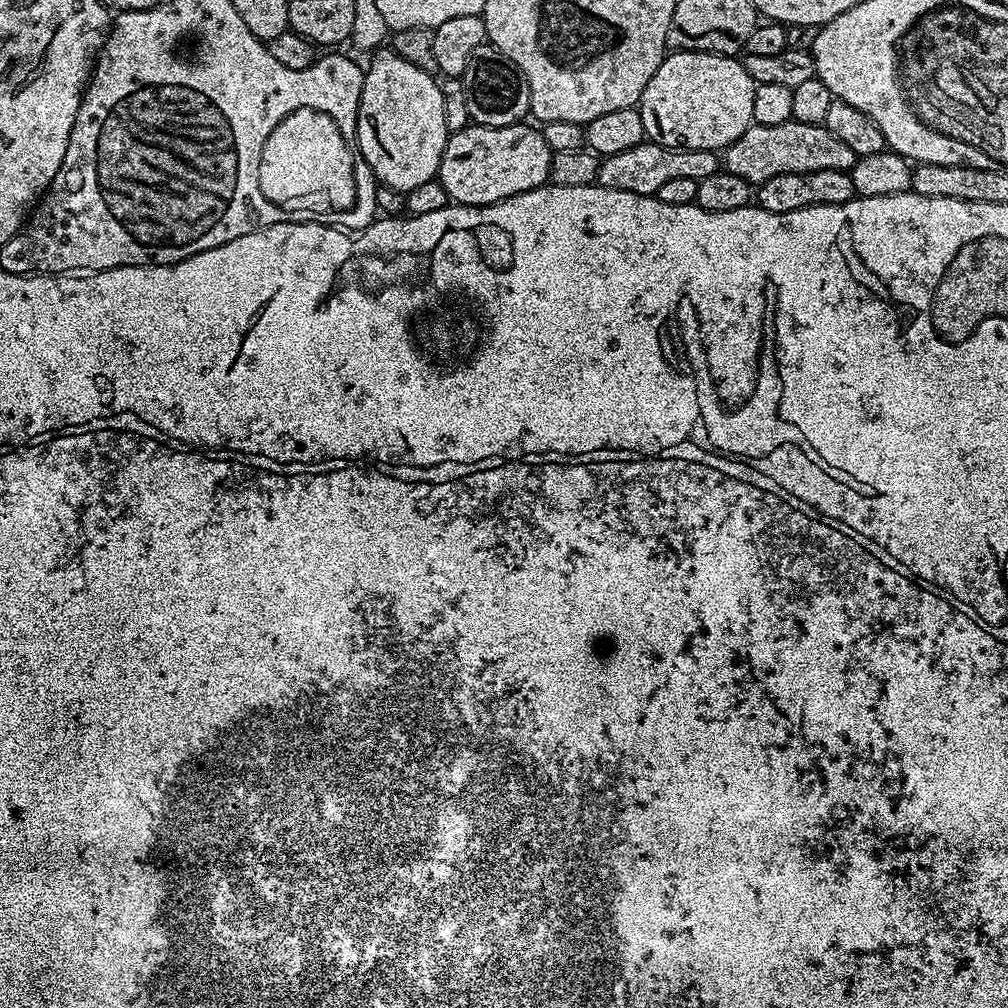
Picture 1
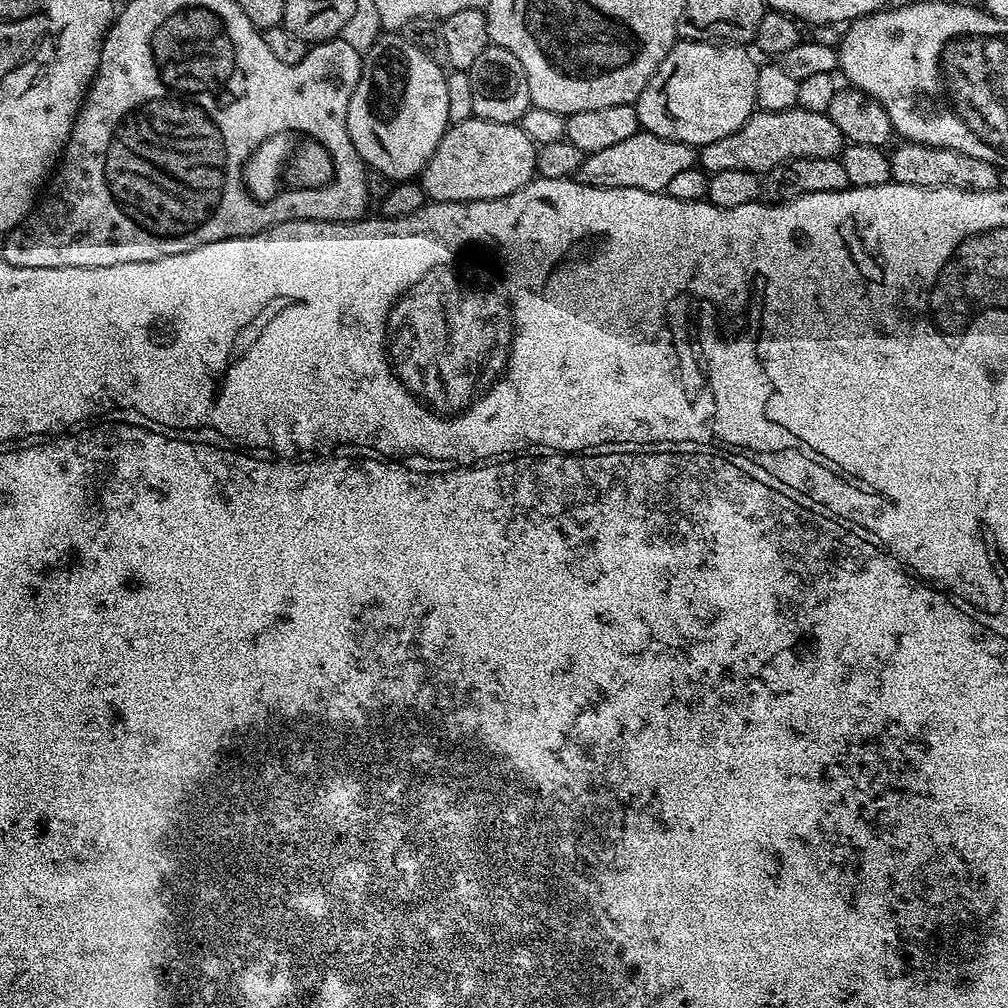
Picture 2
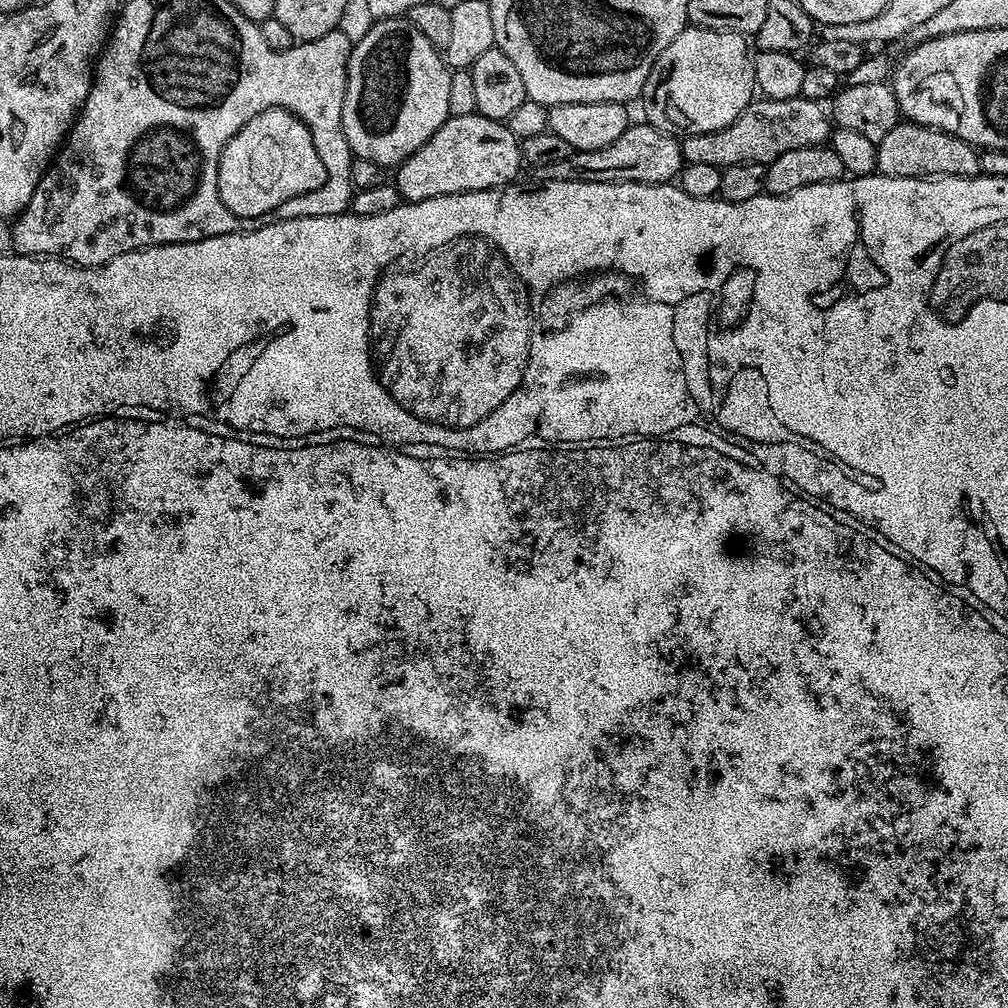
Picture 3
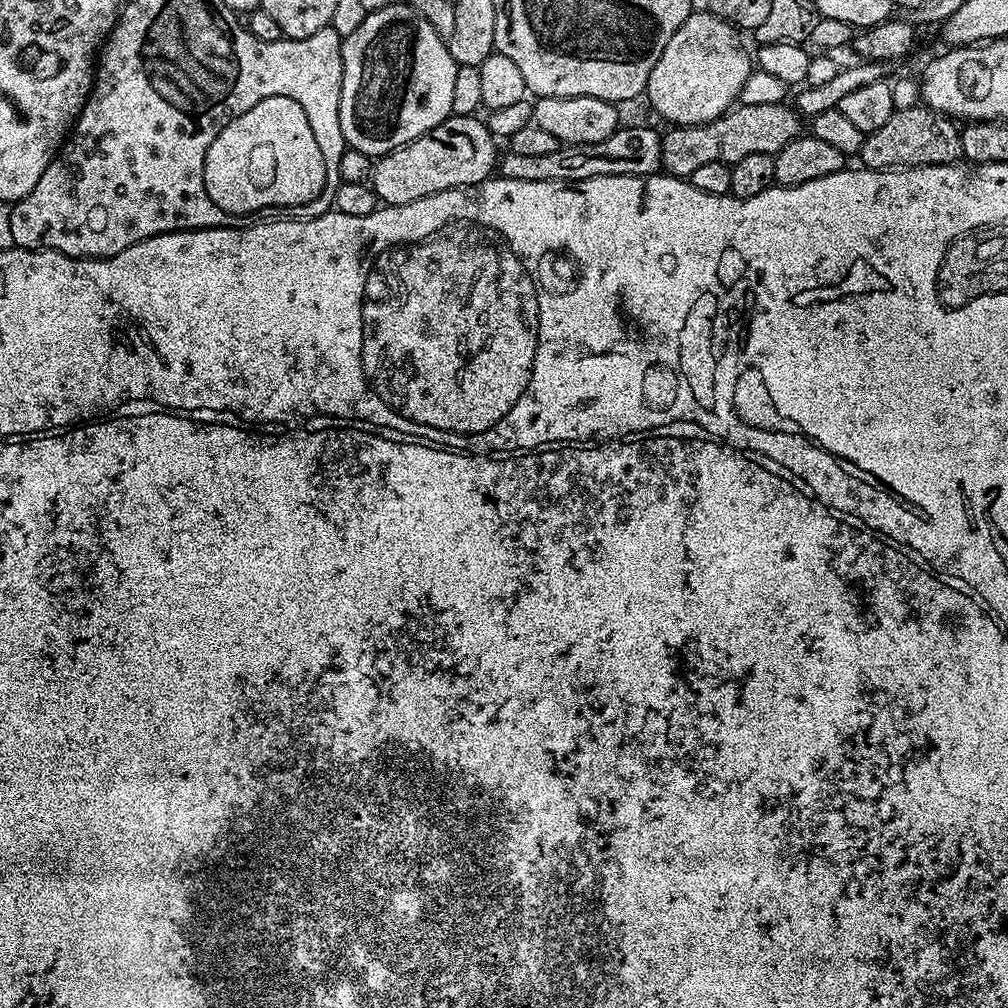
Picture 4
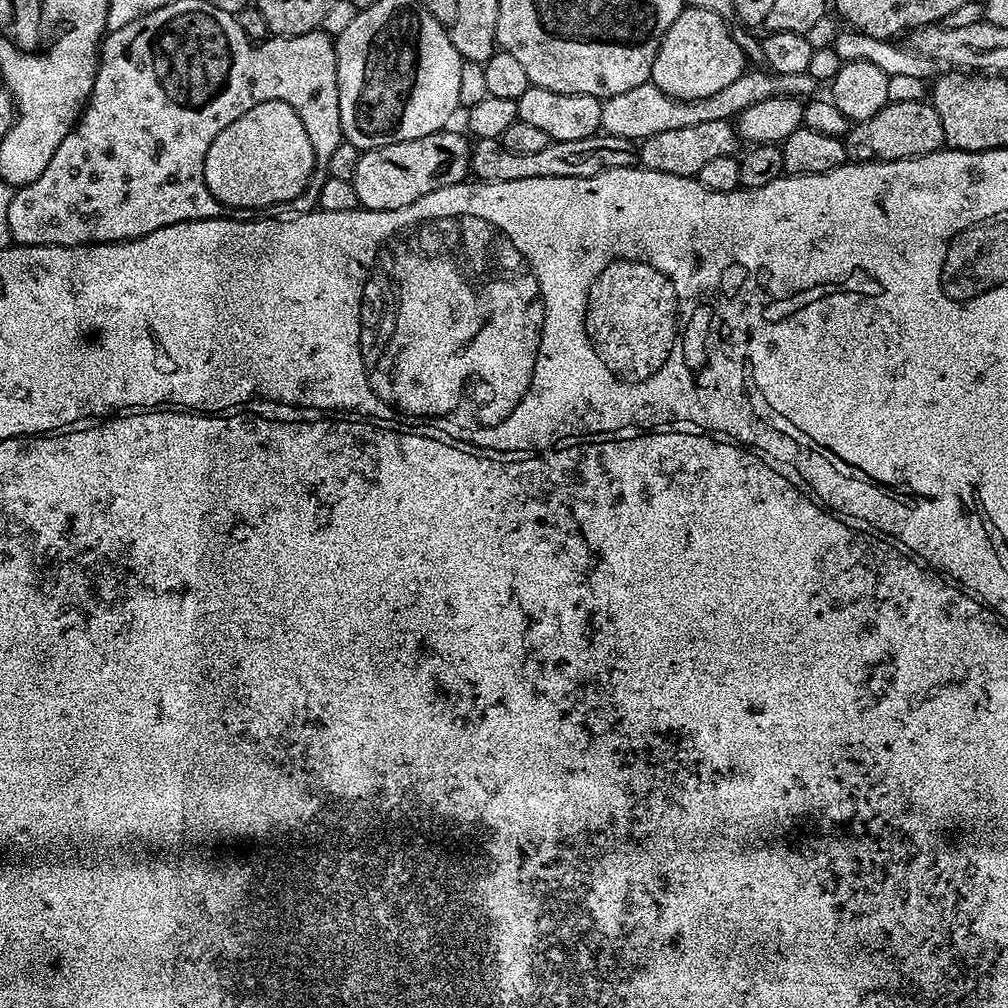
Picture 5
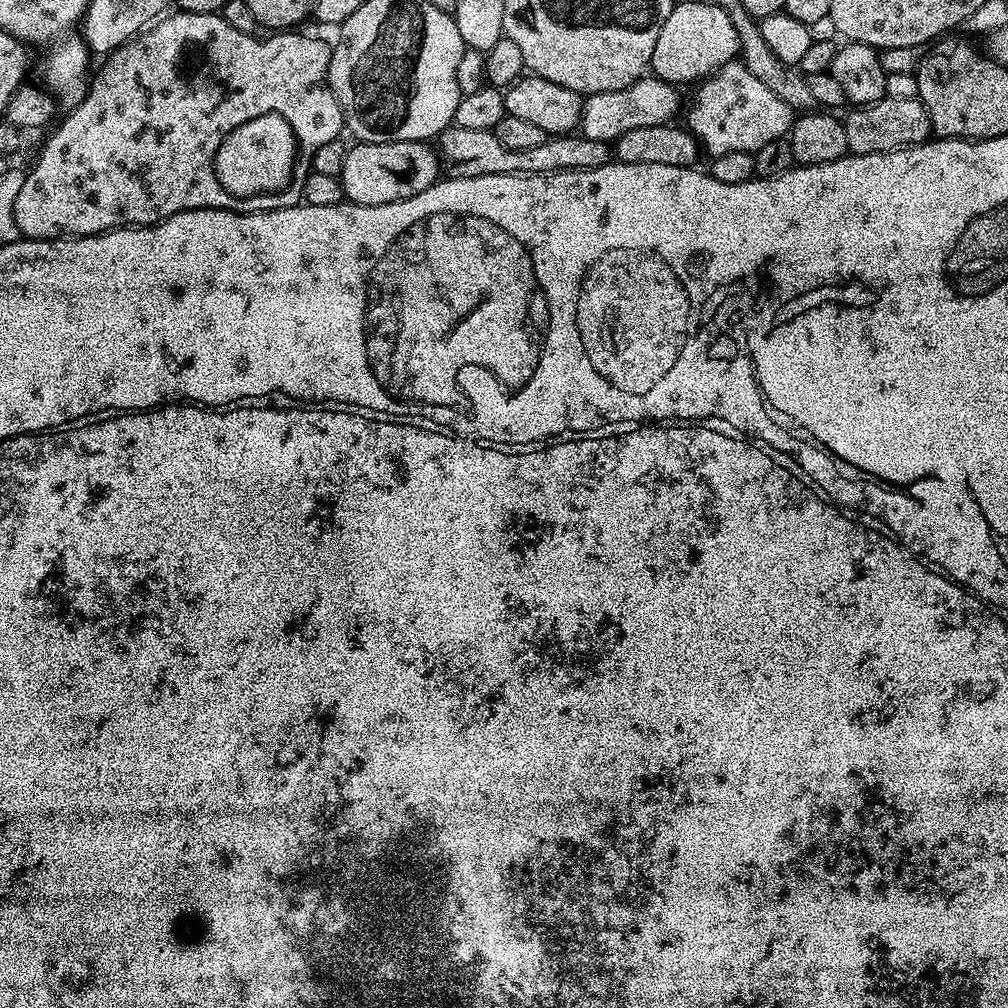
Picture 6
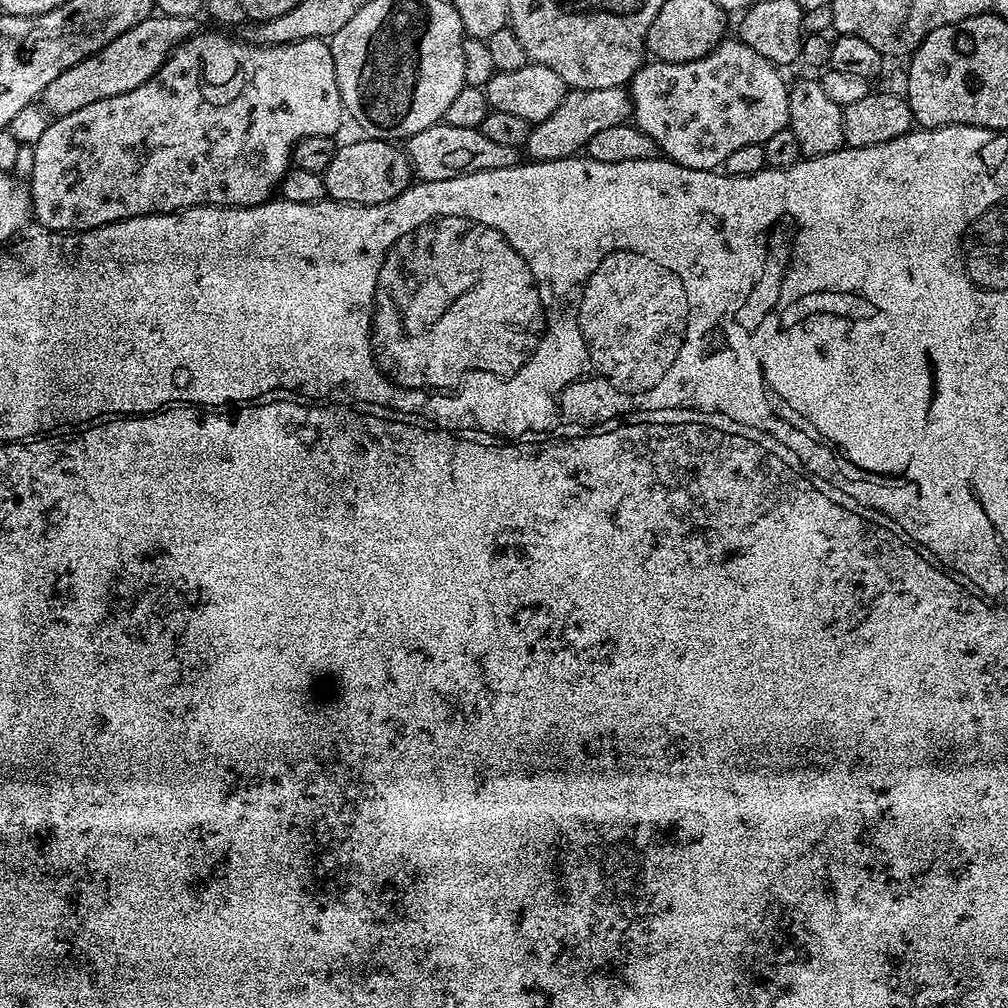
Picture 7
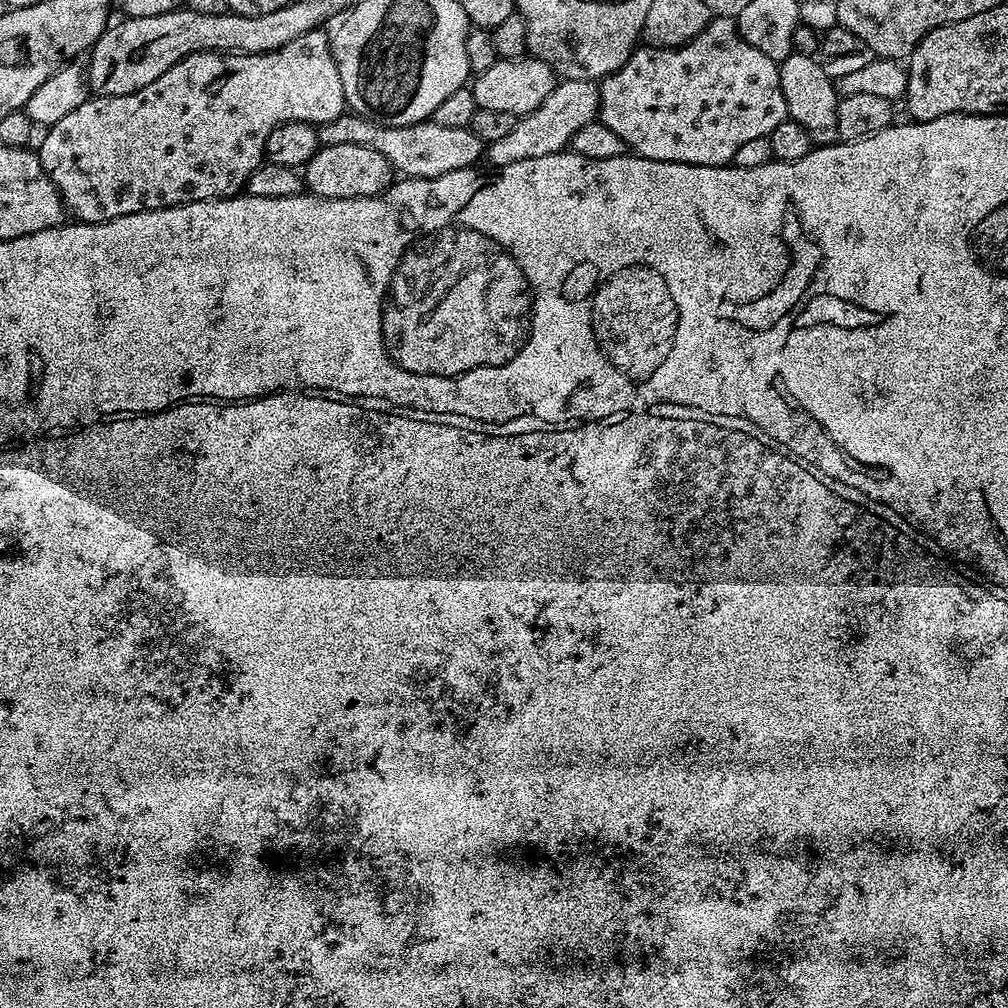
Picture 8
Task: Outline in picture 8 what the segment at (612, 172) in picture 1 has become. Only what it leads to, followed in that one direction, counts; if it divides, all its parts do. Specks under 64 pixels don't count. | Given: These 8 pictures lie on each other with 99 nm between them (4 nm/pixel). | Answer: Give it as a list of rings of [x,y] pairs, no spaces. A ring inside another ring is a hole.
[[[345,114],[316,128],[317,138],[321,145],[330,146],[366,146],[370,150],[378,150],[390,162],[393,173],[409,180],[418,178],[438,178],[442,174],[450,174],[454,170],[475,168],[486,152],[483,140],[474,134],[471,127],[455,128],[454,126],[438,126],[431,122],[411,124],[410,126],[394,126],[388,128],[384,124],[376,124],[365,116]]]

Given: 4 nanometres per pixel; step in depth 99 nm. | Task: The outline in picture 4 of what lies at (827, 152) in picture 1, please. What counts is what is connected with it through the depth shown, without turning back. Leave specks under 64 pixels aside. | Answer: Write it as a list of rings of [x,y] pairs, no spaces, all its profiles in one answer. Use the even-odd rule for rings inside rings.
[[[787,103],[770,106],[746,106],[740,104],[705,124],[669,127],[660,137],[662,154],[660,167],[667,175],[691,178],[694,170],[707,166],[709,162],[733,164],[749,154],[770,154],[775,156],[795,136],[801,135],[802,117],[795,107]]]

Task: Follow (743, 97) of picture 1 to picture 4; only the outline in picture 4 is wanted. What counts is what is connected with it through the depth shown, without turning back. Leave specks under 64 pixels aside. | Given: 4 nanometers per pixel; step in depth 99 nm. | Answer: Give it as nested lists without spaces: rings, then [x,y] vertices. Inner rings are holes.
[[[707,10],[692,15],[674,30],[674,38],[666,42],[662,58],[650,70],[646,97],[652,108],[667,123],[685,128],[705,124],[723,116],[739,101],[746,78],[754,71],[754,60],[740,41],[741,33],[722,18]]]

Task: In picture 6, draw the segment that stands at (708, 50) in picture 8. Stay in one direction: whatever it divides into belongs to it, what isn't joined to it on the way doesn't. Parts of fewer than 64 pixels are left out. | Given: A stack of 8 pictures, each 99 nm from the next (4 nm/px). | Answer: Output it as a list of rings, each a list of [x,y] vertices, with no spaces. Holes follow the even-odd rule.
[[[739,59],[731,60],[713,76],[699,81],[692,105],[688,108],[686,128],[697,140],[709,157],[730,154],[730,150],[755,153],[766,142],[783,140],[792,128],[794,109],[774,90],[770,90]]]

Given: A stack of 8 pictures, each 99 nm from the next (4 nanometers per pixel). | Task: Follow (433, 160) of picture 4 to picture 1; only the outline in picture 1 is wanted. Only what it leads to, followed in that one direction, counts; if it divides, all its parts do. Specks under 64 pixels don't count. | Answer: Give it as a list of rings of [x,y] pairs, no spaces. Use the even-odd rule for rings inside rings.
[[[528,122],[501,128],[472,124],[449,135],[446,150],[442,154],[438,179],[448,191],[449,201],[458,204],[497,204],[499,200],[517,196],[526,190],[541,188],[543,184],[549,183],[552,175],[552,154],[552,147],[546,142],[543,131],[539,127],[531,128]]]

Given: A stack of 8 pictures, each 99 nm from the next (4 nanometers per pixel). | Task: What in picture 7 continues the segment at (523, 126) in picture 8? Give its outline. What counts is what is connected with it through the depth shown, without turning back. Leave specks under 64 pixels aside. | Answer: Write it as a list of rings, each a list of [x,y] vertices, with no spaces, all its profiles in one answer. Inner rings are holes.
[[[573,88],[564,101],[542,122],[531,125],[526,145],[529,161],[561,160],[575,156],[587,149],[590,138],[610,126],[625,123],[632,115],[632,97],[624,88]]]

